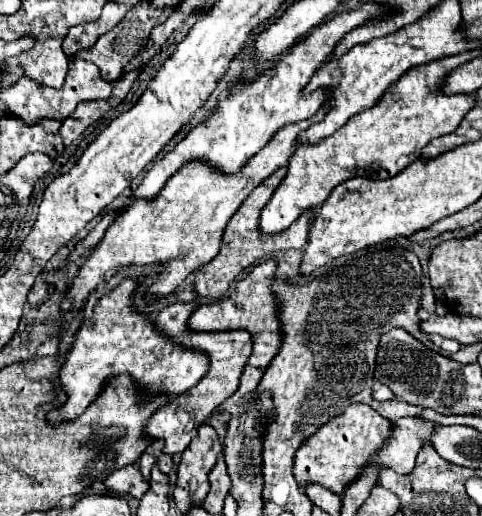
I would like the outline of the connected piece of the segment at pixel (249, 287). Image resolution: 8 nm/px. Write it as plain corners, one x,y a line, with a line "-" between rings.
266,260
262,264
258,264
244,280
238,282
238,288
232,292
232,296
228,298
222,298
214,304
208,304
208,306
200,306
194,310
194,314
190,316
188,320
188,328
198,332
198,330
204,330
204,332
222,332
222,330
248,330
250,336
252,336
252,344
254,344
254,350
244,366
244,372
242,372
242,378
240,378
240,388
218,408
218,412
224,412
226,406
234,406
238,404
246,394
252,394
268,366
268,362
274,358
274,354
278,352
278,346
280,346
280,322
276,318
276,312
278,312
278,306
274,302
274,296
272,296
272,276
276,272
276,262
274,260

